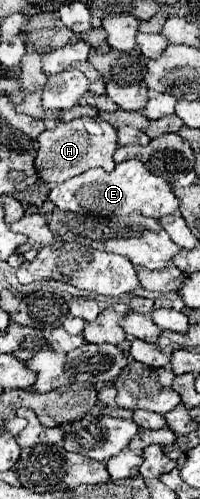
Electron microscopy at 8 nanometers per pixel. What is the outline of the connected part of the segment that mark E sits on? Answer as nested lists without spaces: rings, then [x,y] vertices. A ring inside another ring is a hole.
[[[128,159],[116,165],[112,173],[106,173],[102,169],[90,169],[54,187],[48,199],[62,211],[76,213],[76,215],[100,215],[100,217],[132,215],[138,211],[146,217],[162,219],[174,213],[180,205],[180,199],[176,197],[174,187],[166,179],[150,173],[140,159]]]

